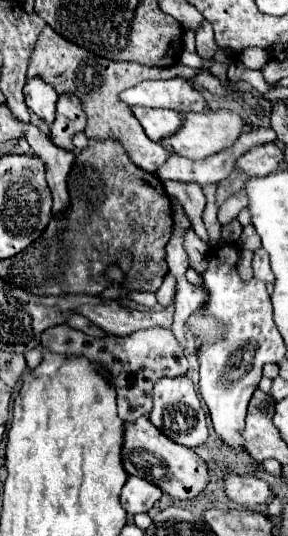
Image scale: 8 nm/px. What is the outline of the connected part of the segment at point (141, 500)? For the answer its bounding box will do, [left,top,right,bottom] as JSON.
[122,476,162,514]

